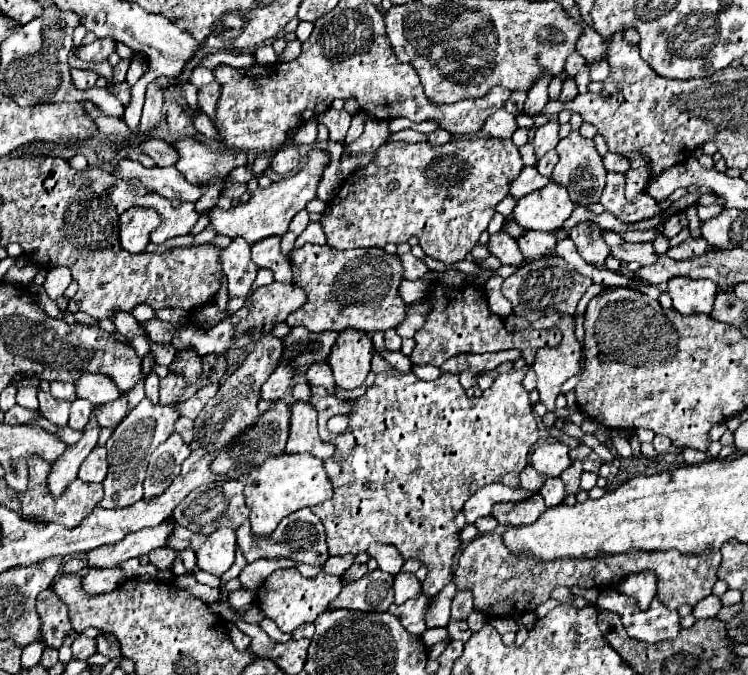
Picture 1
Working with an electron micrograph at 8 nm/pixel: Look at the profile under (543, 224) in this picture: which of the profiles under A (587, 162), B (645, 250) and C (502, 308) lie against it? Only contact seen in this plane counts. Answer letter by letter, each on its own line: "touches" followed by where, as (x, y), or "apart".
A: touches (562, 185)
B: apart
C: apart

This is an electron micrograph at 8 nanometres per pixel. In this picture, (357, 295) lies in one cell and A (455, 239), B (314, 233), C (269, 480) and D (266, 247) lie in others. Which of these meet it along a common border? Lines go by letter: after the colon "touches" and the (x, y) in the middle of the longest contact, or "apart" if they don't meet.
A: touches (353, 248)
B: touches (311, 243)
C: apart
D: touches (291, 268)

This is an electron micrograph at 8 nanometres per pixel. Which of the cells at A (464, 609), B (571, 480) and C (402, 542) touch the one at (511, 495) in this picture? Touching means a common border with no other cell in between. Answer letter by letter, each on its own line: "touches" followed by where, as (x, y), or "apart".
A: apart
B: apart
C: touches (484, 486)

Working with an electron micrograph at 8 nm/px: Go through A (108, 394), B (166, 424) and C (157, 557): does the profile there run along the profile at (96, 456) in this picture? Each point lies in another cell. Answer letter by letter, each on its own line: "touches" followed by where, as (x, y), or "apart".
A: apart
B: touches (107, 464)
C: apart

